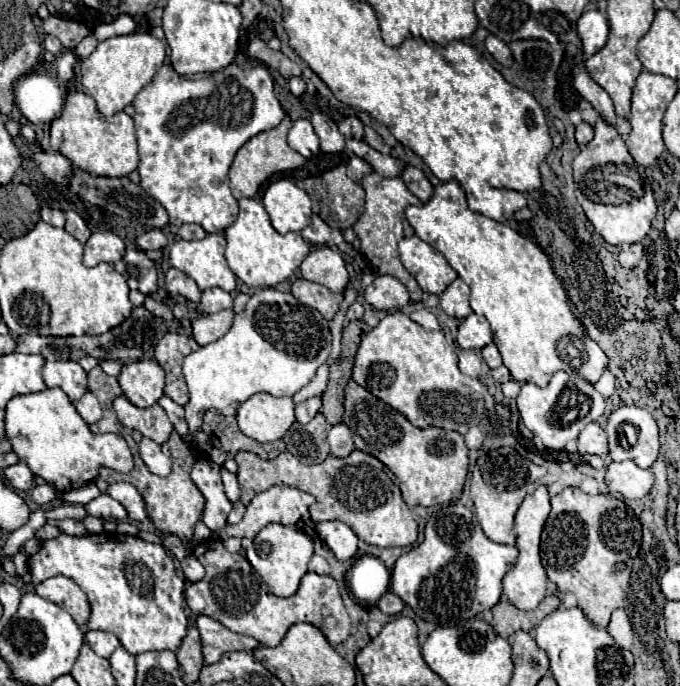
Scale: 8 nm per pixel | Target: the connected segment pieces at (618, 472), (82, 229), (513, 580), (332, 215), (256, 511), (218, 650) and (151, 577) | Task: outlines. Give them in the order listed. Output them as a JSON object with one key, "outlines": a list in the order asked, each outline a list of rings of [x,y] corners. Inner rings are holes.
{"outlines":[[[[626,460],[626,462],[612,462],[612,464],[608,466],[608,472],[606,472],[606,486],[610,488],[612,494],[620,494],[622,498],[644,498],[644,496],[650,492],[652,484],[654,484],[652,472],[638,468],[638,466],[632,464],[630,460]]],[[[68,210],[66,212],[66,232],[70,232],[78,242],[86,242],[88,238],[90,238],[90,228],[84,224],[84,220],[76,214],[76,212],[72,212],[72,210]]],[[[536,486],[536,490],[524,498],[524,502],[520,504],[520,508],[516,512],[514,530],[518,534],[516,546],[520,550],[520,556],[518,556],[516,564],[504,576],[504,596],[520,610],[534,610],[542,602],[544,592],[546,592],[548,576],[546,576],[546,570],[544,570],[542,558],[540,558],[540,534],[542,534],[548,514],[550,514],[550,494],[548,494],[546,486]]],[[[338,166],[324,174],[297,180],[296,185],[308,192],[312,200],[312,212],[318,214],[328,226],[336,230],[352,228],[360,218],[360,214],[364,212],[364,190],[360,184],[352,182],[346,176],[346,166]]],[[[272,486],[252,498],[246,508],[242,522],[228,524],[218,532],[220,540],[234,538],[254,538],[266,524],[296,524],[300,518],[308,520],[308,508],[314,504],[314,496],[296,490]]],[[[198,616],[196,626],[200,630],[200,638],[202,638],[202,646],[204,646],[202,652],[204,652],[206,664],[220,662],[224,652],[232,652],[232,650],[252,652],[254,648],[260,646],[258,640],[236,634],[236,632],[228,630],[224,624],[220,624],[218,620],[208,618],[208,616]]],[[[118,532],[86,534],[80,538],[60,534],[54,540],[42,542],[40,552],[28,560],[28,568],[34,586],[50,576],[72,578],[86,592],[92,606],[88,628],[116,634],[134,656],[150,650],[176,652],[187,634],[185,580],[178,578],[172,556],[160,544]]]]}

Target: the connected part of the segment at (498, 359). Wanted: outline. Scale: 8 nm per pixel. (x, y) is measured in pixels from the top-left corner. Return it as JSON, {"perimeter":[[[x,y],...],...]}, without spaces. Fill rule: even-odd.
{"perimeter":[[[488,344],[488,346],[482,350],[482,358],[486,360],[486,364],[488,364],[490,368],[498,368],[498,366],[502,366],[502,356],[500,356],[496,344]]]}

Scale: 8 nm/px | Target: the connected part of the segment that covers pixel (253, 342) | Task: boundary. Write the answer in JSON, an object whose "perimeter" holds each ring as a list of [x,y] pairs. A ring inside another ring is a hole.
{"perimeter":[[[266,288],[260,290],[258,294],[252,294],[246,308],[234,316],[232,328],[220,340],[208,346],[200,346],[196,352],[184,358],[182,374],[190,388],[190,402],[184,406],[188,422],[188,434],[184,436],[186,444],[197,447],[196,433],[200,430],[204,412],[210,410],[216,414],[232,416],[236,414],[242,402],[246,402],[252,394],[258,392],[266,392],[270,396],[292,396],[312,380],[316,368],[324,364],[328,356],[330,356],[330,328],[320,312],[300,304],[292,294],[278,292],[276,288]]]}

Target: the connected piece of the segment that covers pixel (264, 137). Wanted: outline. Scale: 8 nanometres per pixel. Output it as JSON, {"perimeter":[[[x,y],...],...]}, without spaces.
{"perimeter":[[[286,116],[276,128],[268,130],[268,132],[260,132],[256,134],[254,138],[250,138],[234,156],[234,162],[230,166],[230,188],[232,188],[232,194],[236,200],[240,198],[252,198],[260,184],[272,176],[274,172],[284,172],[284,170],[294,170],[294,168],[300,168],[304,164],[304,156],[300,156],[296,150],[292,150],[288,144],[286,144],[286,136],[288,136],[288,130],[292,126],[292,120]]]}

